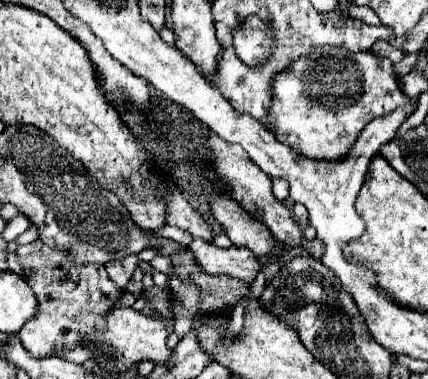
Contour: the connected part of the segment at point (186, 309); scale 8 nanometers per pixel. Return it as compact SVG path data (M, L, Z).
M169 275L169 287L173 289L173 313L175 313L173 331L179 337L185 337L191 331L191 321L193 315L197 313L199 289L191 283L183 283L175 275Z

